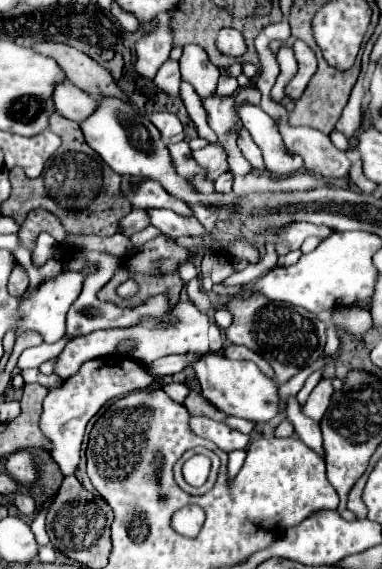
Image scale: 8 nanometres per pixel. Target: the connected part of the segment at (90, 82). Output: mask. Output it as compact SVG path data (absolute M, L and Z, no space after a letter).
M36 41L34 49L46 57L52 57L66 73L70 83L74 83L82 91L90 95L116 95L126 99L126 95L122 95L116 87L112 75L82 51L54 41Z

